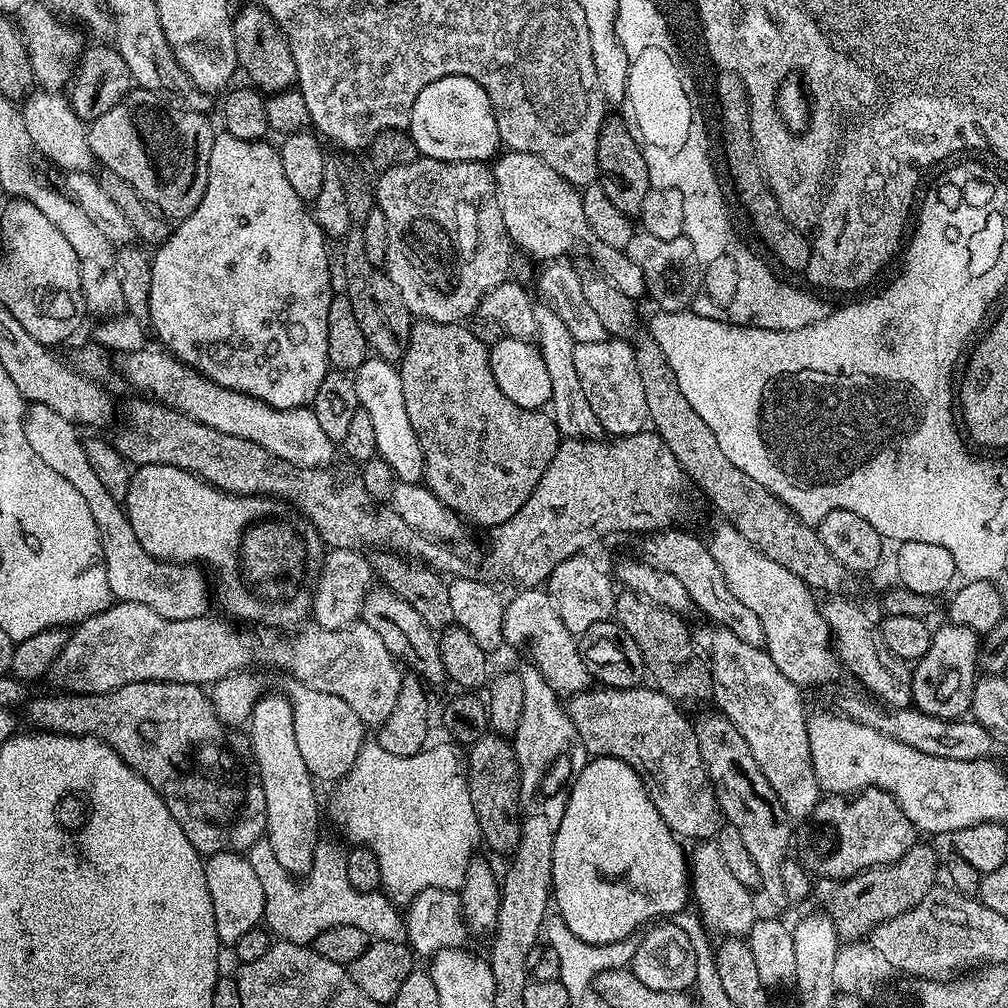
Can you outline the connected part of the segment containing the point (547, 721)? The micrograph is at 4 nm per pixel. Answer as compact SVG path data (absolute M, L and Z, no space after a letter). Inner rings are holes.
M528 662L525 668L519 669L522 678L522 718L511 741L516 751L518 766L521 768L521 797L535 797L548 767L559 756L569 756L573 769L579 770L586 763L586 753L582 738L578 738L578 730L574 730L574 722L568 717L568 709L561 693L548 685L544 675L536 669L536 665Z

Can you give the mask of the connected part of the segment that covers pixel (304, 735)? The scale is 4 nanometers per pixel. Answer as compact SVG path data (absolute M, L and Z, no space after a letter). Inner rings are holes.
M291 679L288 684L284 690L292 703L295 714L295 738L298 739L298 750L302 753L307 769L310 770L313 779L320 782L342 780L353 768L366 742L364 721L352 706L334 694L307 688L300 680Z

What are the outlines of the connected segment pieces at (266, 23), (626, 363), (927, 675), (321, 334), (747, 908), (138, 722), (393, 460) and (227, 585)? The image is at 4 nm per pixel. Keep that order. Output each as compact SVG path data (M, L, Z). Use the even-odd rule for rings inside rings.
M256 2L246 5L240 13L237 11L233 15L232 29L236 35L236 63L239 71L245 72L261 93L286 92L297 87L298 66L294 66L290 42L266 8L261 8Z
M605 338L602 342L582 342L574 350L574 367L578 369L578 379L582 382L582 390L586 390L586 398L598 414L598 422L609 437L629 436L635 432L645 431L648 424L646 410L646 393L642 390L642 378L638 374L635 347L624 338Z
M951 622L933 631L930 650L921 660L915 661L910 672L914 706L927 716L943 720L959 720L969 715L972 691L978 679L977 660L981 654L982 640L968 628L958 628Z
M223 130L217 131L212 138L210 158L208 159L208 181L206 194L202 202L190 215L184 217L171 231L168 241L155 249L156 257L151 257L150 294L148 295L148 314L150 328L156 331L161 345L172 355L177 356L183 364L188 364L218 386L253 396L255 400L266 402L272 408L290 410L306 408L318 394L322 378L330 370L328 347L326 346L326 318L330 318L330 302L334 295L332 289L332 268L328 265L328 248L323 230L313 218L309 205L298 194L282 170L282 158L277 145L264 140L243 140Z
M700 842L690 852L690 892L700 906L704 924L720 938L744 938L756 925L758 913L752 901L753 889L742 886L722 859L722 850L715 842Z
M151 680L150 682L130 682L130 686L122 686L113 692L93 692L91 694L64 694L68 696L40 696L29 699L26 704L28 708L28 720L33 729L41 732L57 732L63 736L93 736L94 738L106 742L114 751L134 769L139 776L146 778L150 786L166 802L170 814L174 814L174 822L182 826L182 834L190 838L190 842L200 853L201 857L207 858L219 852L239 852L247 853L256 842L266 836L268 831L268 815L266 814L266 790L262 790L262 778L256 765L256 760L252 757L250 740L247 735L239 736L240 732L230 730L230 728L220 720L215 712L212 697L201 685L183 684L182 682L166 682L165 680Z
M369 358L362 362L362 366L356 369L354 375L360 407L364 408L373 420L374 434L378 438L376 451L379 457L392 467L397 481L421 483L424 478L424 448L410 422L410 414L406 412L406 398L402 394L399 367L386 360Z
M141 464L133 471L128 497L122 503L138 542L156 559L175 562L208 560L209 566L216 571L216 584L221 588L220 596L230 615L241 616L244 620L260 620L263 616L280 616L284 608L288 612L309 611L308 591L321 575L326 545L320 531L288 501L275 496L238 496L235 492L224 492L207 484L178 466Z

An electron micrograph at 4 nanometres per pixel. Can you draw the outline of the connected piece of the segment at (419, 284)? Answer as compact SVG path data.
M420 156L414 162L406 162L406 166L385 168L379 173L380 181L374 184L375 207L386 214L388 227L388 253L384 259L390 282L398 286L398 294L402 294L402 302L412 311L413 317L421 320L433 320L443 324L458 324L467 321L480 307L480 299L490 290L494 290L505 280L509 279L508 267L512 264L514 245L509 240L506 226L503 225L502 210L499 209L499 200L496 197L493 169L487 163L479 160L435 160L429 156Z

